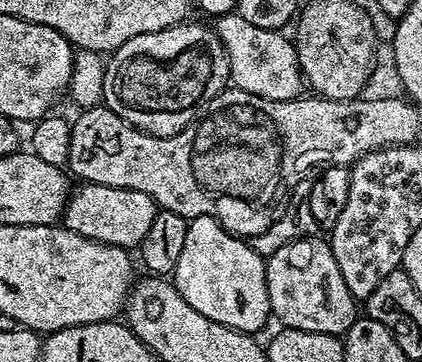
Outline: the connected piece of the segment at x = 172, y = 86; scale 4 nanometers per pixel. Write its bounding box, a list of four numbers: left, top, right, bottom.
[103,21,229,136]

